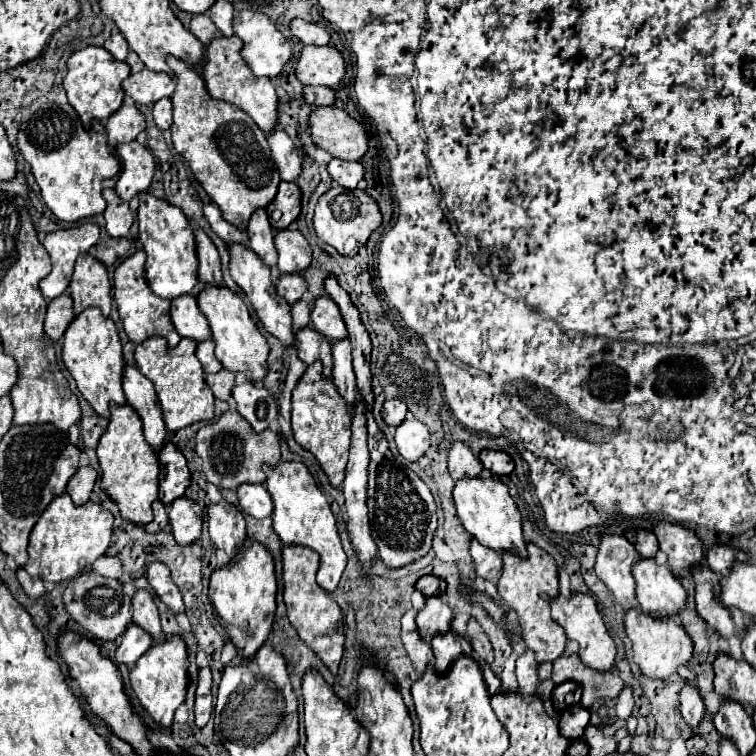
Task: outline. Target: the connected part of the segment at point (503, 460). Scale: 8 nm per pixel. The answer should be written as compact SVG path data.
M483 450L479 460L483 462L483 468L497 474L497 476L507 476L513 472L513 460L505 452L493 452L493 450Z

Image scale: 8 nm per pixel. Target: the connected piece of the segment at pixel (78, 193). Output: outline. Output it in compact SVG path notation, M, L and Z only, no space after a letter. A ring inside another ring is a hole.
M47 106L23 122L17 136L17 146L25 160L31 164L33 176L41 188L45 204L53 210L59 220L77 222L81 218L91 218L97 214L105 216L105 228L113 238L125 238L133 224L133 214L127 202L117 198L113 186L119 178L121 162L115 154L115 148L107 144L107 130L101 122L95 122L93 128L85 130L77 112L65 106ZM103 190L103 196L101 196ZM107 206L107 210L105 210Z

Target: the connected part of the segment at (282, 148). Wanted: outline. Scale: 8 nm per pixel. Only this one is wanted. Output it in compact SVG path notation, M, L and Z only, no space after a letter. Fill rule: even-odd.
M275 130L267 138L269 138L273 158L275 158L277 166L279 166L281 178L285 182L297 182L297 178L301 174L301 158L297 156L293 140L281 130Z

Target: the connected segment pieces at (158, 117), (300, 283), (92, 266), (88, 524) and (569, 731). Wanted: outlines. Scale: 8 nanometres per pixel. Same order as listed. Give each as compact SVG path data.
M161 98L153 106L153 118L155 118L155 124L161 130L171 128L171 122L173 122L173 102L171 102L171 98Z
M283 274L277 280L277 294L283 296L291 306L303 298L307 292L307 282L301 274Z
M83 254L75 262L75 272L69 284L75 314L81 314L89 306L97 306L105 318L111 312L111 282L107 268L91 254Z
M65 492L45 508L35 528L31 530L29 558L39 560L41 570L45 574L41 576L43 580L47 582L71 580L77 574L91 568L91 564L105 554L111 540L111 526L113 514L105 510L101 504L85 502L81 506L75 506L71 496Z
M569 706L569 710L565 710L561 714L561 734L565 734L565 738L569 740L579 740L583 736L583 730L589 724L589 710L583 706Z

